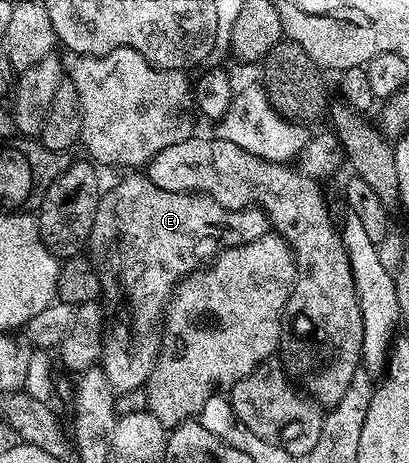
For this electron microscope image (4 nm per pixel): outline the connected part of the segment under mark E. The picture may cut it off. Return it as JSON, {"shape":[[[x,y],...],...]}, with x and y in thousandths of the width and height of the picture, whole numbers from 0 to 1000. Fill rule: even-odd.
{"shape":[[[362,376],[308,378],[315,380],[291,389],[269,413],[264,406],[249,419],[232,451],[232,477],[222,486],[213,527],[215,540],[227,540],[225,557],[244,570],[252,585],[257,575],[254,592],[267,592],[279,616],[306,635],[315,672],[325,678],[325,715],[335,721],[325,741],[296,724],[281,726],[276,734],[269,730],[242,778],[247,803],[262,814],[281,849],[335,844],[342,836],[347,842],[362,829],[394,756],[394,717],[386,708],[396,704],[403,665],[438,613],[460,603],[474,585],[499,579],[528,559],[543,542],[582,533],[604,521],[623,521],[660,497],[658,469],[633,447],[587,447],[567,456],[528,438],[511,421],[389,408],[389,400],[367,391]]]}

